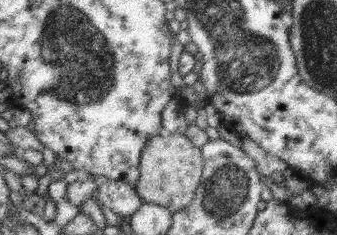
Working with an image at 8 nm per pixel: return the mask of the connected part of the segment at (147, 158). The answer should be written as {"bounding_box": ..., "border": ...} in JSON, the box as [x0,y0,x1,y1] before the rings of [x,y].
{"bounding_box":[134,134,204,212],"border":[[[184,134],[153,136],[143,148],[140,157],[140,176],[134,189],[142,202],[156,203],[172,212],[187,207],[199,187],[204,168],[200,147],[195,147]]]}

